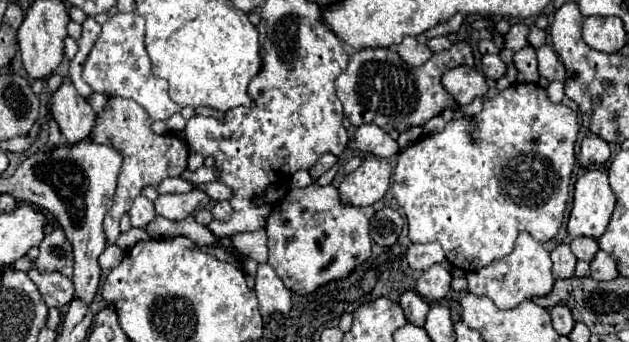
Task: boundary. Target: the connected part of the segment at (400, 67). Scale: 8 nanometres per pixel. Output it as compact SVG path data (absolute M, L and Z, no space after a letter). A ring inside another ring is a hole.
M456 42L452 48L436 52L426 64L418 68L408 66L394 48L364 48L350 56L348 68L336 78L336 96L344 106L344 116L354 126L374 122L386 132L404 132L410 126L426 124L444 108L458 108L452 96L444 90L440 78L446 70L460 64L474 66L474 56L466 42Z

